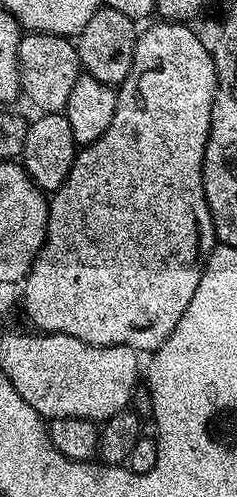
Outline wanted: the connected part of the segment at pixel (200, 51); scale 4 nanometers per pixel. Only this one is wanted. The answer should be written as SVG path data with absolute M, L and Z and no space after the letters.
M149 23L147 25L149 28L145 32L143 29L136 37L134 62L130 66L130 74L126 74L124 81L118 85L114 119L111 120L110 126L106 126L106 134L102 134L102 138L98 138L92 144L83 145L77 151L70 174L66 174L60 189L51 193L44 244L22 281L24 312L28 315L29 322L36 327L33 329L44 334L61 332L82 342L90 342L94 346L124 344L127 348L136 349L140 354L155 352L162 346L162 342L166 342L166 338L170 338L170 334L174 334L174 326L178 326L182 314L186 314L186 306L190 306L190 298L194 298L194 290L198 290L198 278L202 278L208 255L218 243L204 189L204 155L210 134L212 103L216 97L216 61L209 45L207 48L188 29L187 23L155 23Z

